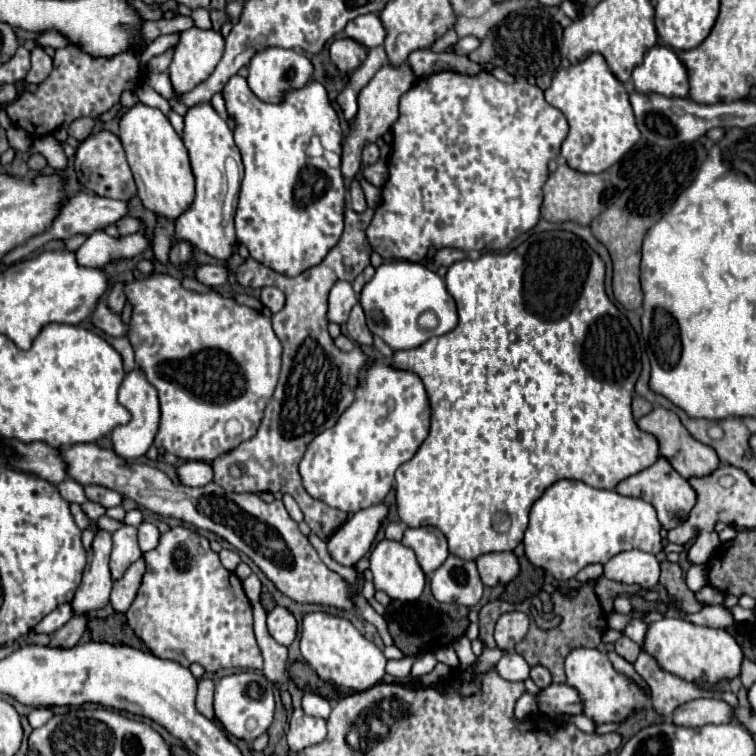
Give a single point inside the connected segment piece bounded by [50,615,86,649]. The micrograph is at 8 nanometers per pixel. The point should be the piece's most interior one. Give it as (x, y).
(70, 634)

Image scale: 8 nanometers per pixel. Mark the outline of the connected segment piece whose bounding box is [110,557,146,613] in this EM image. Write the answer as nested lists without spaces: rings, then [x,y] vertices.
[[[140,557],[140,561],[134,561],[128,567],[128,571],[124,573],[124,577],[114,583],[112,595],[110,595],[110,605],[114,607],[114,611],[118,611],[118,613],[128,611],[128,607],[136,599],[136,593],[142,585],[144,573],[146,573],[146,563],[144,563],[144,557]]]

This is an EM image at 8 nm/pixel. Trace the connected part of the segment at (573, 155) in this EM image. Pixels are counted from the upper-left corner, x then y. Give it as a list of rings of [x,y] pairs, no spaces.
[[[592,53],[582,63],[558,71],[546,89],[546,101],[558,107],[568,119],[570,133],[562,143],[562,157],[574,171],[602,173],[640,139],[628,91],[612,75],[600,53]]]

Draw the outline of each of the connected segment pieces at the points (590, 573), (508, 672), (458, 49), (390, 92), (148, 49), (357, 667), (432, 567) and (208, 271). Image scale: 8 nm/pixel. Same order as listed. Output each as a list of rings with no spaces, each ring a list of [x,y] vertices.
[[[588,565],[576,575],[576,579],[580,583],[586,583],[586,581],[592,581],[592,579],[598,579],[600,575],[602,575],[602,565]]]
[[[518,653],[504,655],[496,665],[500,677],[506,681],[526,681],[530,677],[530,665]]]
[[[462,37],[462,39],[456,43],[454,53],[458,53],[458,55],[466,55],[466,53],[478,49],[478,47],[480,47],[480,39],[478,39],[478,37]]]
[[[386,63],[370,79],[370,83],[358,93],[358,113],[356,113],[354,121],[350,123],[350,133],[348,133],[348,137],[344,141],[344,149],[342,149],[342,175],[344,175],[346,189],[362,169],[362,149],[364,149],[364,145],[374,143],[378,137],[382,137],[394,125],[394,121],[398,119],[398,101],[414,85],[414,81],[416,81],[416,77],[414,77],[414,73],[408,65],[392,67],[390,63]]]
[[[172,33],[158,37],[152,43],[146,45],[140,55],[142,71],[146,71],[148,62],[154,56],[165,53],[168,49],[176,47],[180,39],[180,33]]]
[[[324,611],[304,613],[300,631],[300,653],[324,681],[352,691],[366,691],[374,687],[386,673],[386,657],[382,655],[382,651],[374,643],[364,639],[348,619]]]
[[[436,527],[406,529],[400,543],[416,553],[418,563],[426,575],[436,571],[448,557],[446,537]]]
[[[200,265],[196,267],[196,279],[206,287],[222,287],[228,283],[230,269],[224,265]]]

